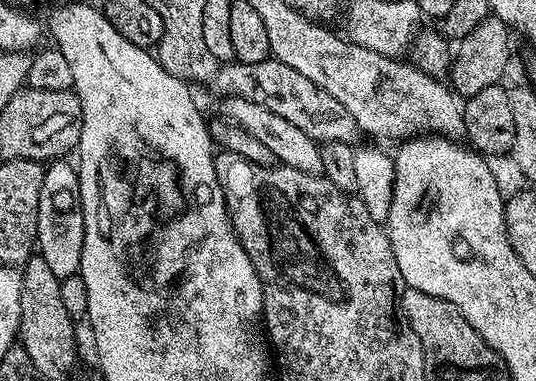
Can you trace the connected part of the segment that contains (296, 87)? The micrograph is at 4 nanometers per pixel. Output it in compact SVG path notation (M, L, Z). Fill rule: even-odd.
M268 58L255 65L240 64L238 62L224 63L217 70L213 87L220 92L220 97L240 96L264 104L273 114L281 114L288 122L293 122L309 138L316 142L351 142L357 136L355 119L333 94L325 94L321 86L309 82L305 74L297 74L285 62Z

